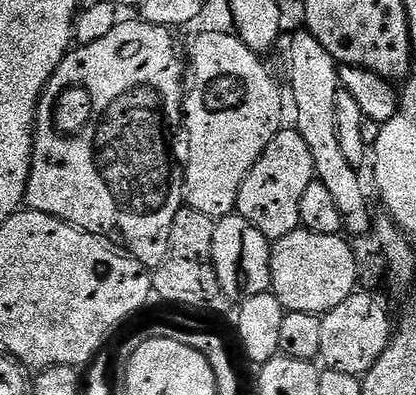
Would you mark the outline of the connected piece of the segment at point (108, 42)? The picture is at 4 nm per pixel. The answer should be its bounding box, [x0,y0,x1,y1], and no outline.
[26,19,186,267]

